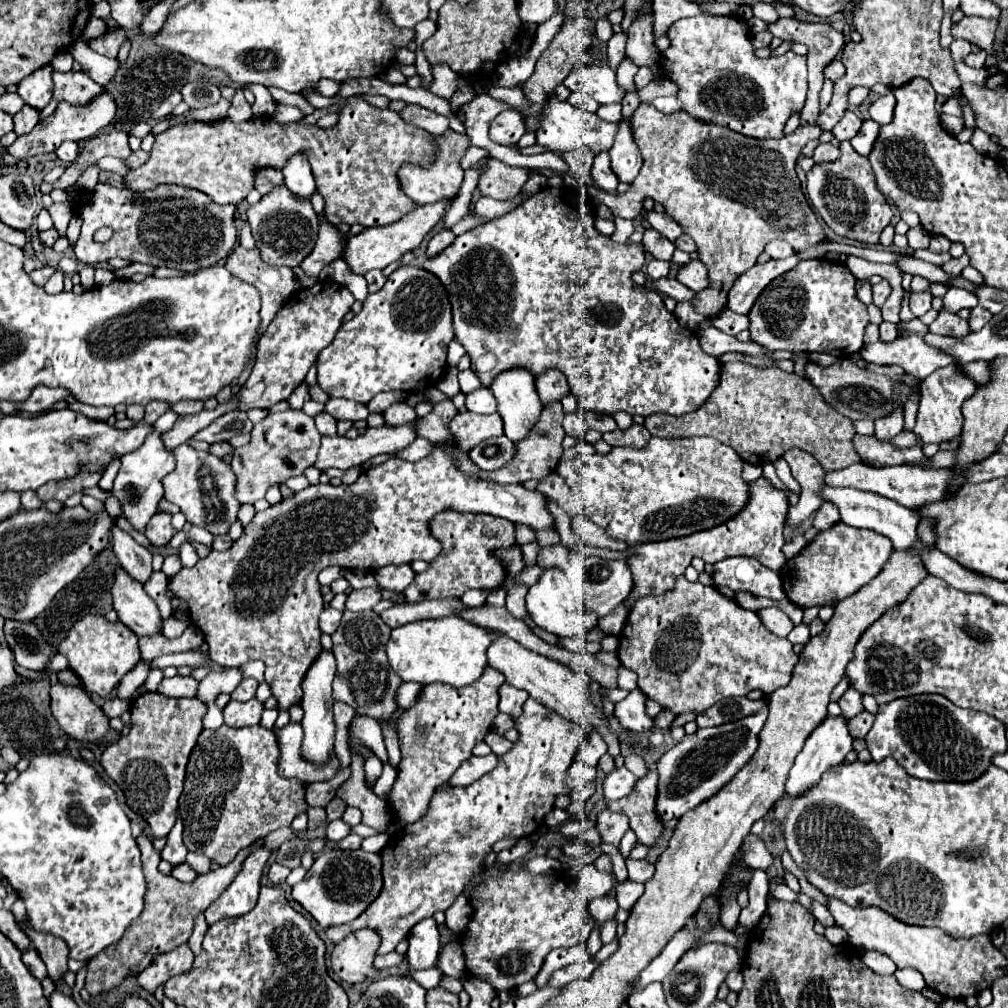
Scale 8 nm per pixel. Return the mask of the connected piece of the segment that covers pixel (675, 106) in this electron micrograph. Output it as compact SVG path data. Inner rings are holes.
M667 96L667 98L655 98L653 100L653 106L663 112L663 114L673 114L679 110L679 102L675 96Z

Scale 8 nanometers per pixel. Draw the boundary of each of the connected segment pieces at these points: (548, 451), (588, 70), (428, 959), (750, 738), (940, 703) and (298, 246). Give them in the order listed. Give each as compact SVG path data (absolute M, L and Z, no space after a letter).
M551 402L549 406L543 406L541 410L541 418L539 422L533 426L533 432L529 432L521 442L515 442L515 456L501 468L501 470L495 470L495 472L483 472L477 468L477 472L473 472L473 476L481 478L481 480L487 480L487 482L497 482L497 484L523 484L527 480L541 480L545 478L547 474L551 474L557 464L559 464L559 458L561 458L561 442L563 442L563 426L561 426L561 420L563 420L563 408L561 408L561 402Z
M603 62L575 68L565 78L565 84L569 90L589 92L599 104L621 102L621 98L623 98L623 90L615 82L615 72Z
M425 918L417 926L413 926L413 930L409 932L409 950L407 950L409 972L427 970L435 966L439 946L441 946L441 934L433 918Z
M761 710L737 722L727 722L717 728L697 730L695 734L685 736L677 746L667 750L657 762L657 772L659 772L657 818L661 818L661 822L681 818L685 812L689 812L697 804L717 794L755 754L759 742L757 734L763 730L765 720L767 720L767 710Z
M937 694L897 698L879 706L877 720L865 740L875 762L893 756L911 776L933 782L975 780L987 770L995 754L1007 750L1003 722L977 710L959 708Z
M283 184L273 186L273 190L265 194L257 204L249 206L245 216L251 226L253 238L257 240L261 260L271 266L299 266L299 262L313 250L317 240L319 220L315 212L323 212L323 198L319 194L315 194L311 202L307 198L293 198L293 194L289 194L289 188L285 188Z

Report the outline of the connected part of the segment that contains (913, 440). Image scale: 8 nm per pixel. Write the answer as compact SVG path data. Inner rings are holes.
M903 430L901 434L897 434L897 438L889 440L889 444L893 444L895 448L909 448L909 446L921 444L921 438L917 438L917 434L913 430Z

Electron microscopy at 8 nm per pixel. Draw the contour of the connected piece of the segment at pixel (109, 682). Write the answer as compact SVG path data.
M87 616L77 622L61 642L59 652L67 656L69 668L79 676L89 694L107 698L121 678L141 660L137 636L121 622L107 622L103 616Z

